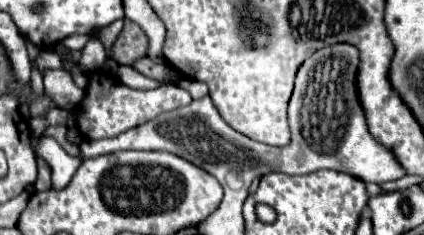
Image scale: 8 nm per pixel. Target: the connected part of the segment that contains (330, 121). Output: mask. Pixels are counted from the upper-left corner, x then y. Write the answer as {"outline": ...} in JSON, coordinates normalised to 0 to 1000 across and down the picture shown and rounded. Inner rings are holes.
{"outline":[[[802,187],[769,196],[745,213],[708,289],[698,315],[698,366],[693,400],[679,451],[679,519],[689,553],[689,604],[670,630],[627,621],[616,604],[599,604],[557,553],[547,553],[524,494],[514,485],[509,451],[500,443],[495,409],[481,409],[472,426],[453,426],[443,460],[420,460],[410,477],[387,477],[382,494],[368,494],[363,511],[349,511],[344,528],[330,528],[325,545],[307,545],[307,562],[288,562],[278,579],[250,587],[250,596],[198,596],[189,613],[189,655],[165,664],[146,638],[146,621],[118,587],[94,579],[90,587],[90,638],[85,655],[108,681],[123,715],[127,800],[151,800],[175,732],[184,723],[189,689],[198,672],[264,655],[278,638],[396,638],[406,655],[420,655],[439,672],[443,689],[472,706],[476,723],[495,732],[514,757],[514,774],[528,800],[561,800],[575,791],[575,817],[585,826],[585,800],[599,757],[637,740],[637,732],[670,732],[670,740],[731,740],[759,715],[816,732],[844,766],[858,774],[915,774],[939,766],[958,732],[934,681],[934,664],[892,613],[882,579],[873,579],[863,485],[851,477],[844,426],[844,272],[849,230],[830,187]],[[764,264],[802,264],[802,298],[788,298],[788,357],[802,357],[807,409],[788,409],[788,357],[764,349]]]}

